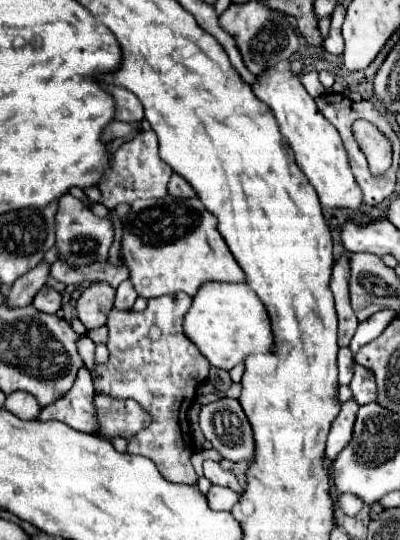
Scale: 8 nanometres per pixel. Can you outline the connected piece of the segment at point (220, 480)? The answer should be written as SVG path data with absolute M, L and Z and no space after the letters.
M204 460L204 476L206 476L212 484L224 484L224 486L236 490L238 494L242 492L242 488L240 488L236 476L234 476L232 472L224 470L224 468L222 468L218 462L214 462L214 460Z

